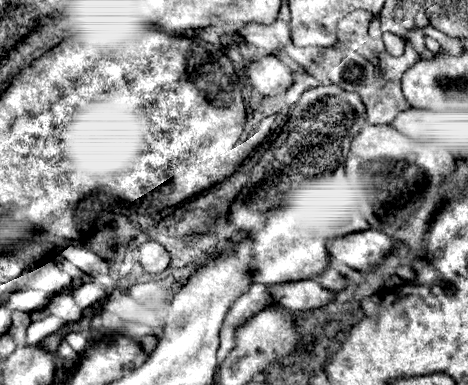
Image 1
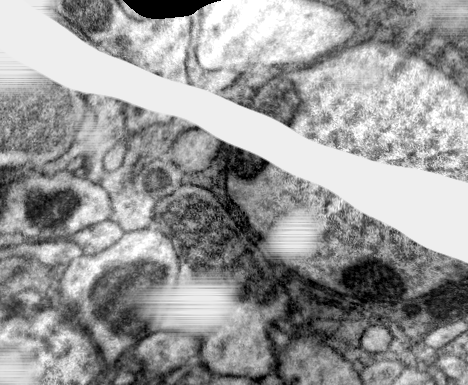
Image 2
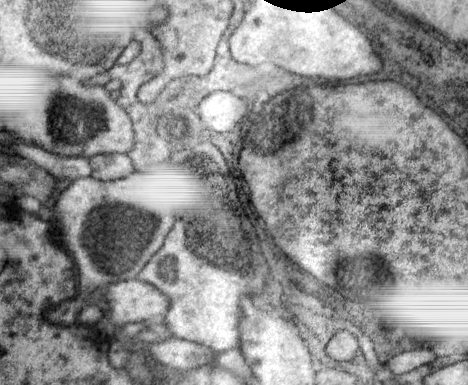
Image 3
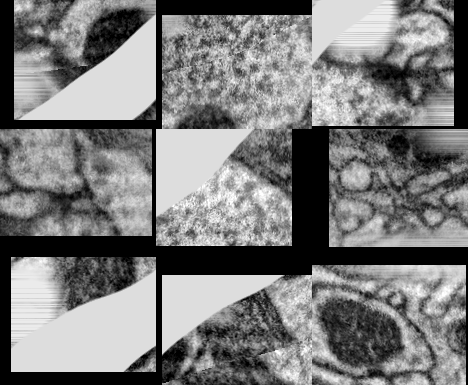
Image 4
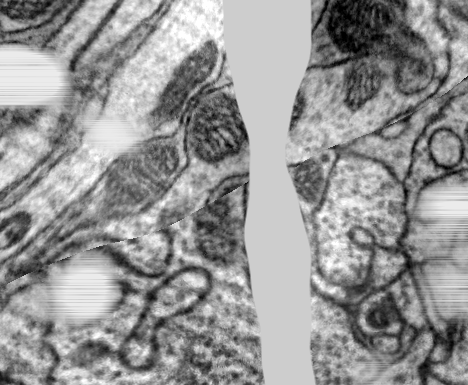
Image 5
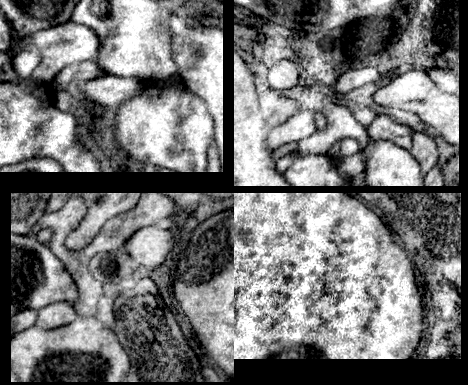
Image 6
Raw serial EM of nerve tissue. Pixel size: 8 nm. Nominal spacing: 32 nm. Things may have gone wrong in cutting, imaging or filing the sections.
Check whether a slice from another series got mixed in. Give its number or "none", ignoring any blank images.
5

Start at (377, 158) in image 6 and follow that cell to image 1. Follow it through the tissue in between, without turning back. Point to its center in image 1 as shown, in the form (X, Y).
(30, 367)

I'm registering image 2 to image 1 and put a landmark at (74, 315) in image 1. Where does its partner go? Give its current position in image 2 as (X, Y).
(464, 383)

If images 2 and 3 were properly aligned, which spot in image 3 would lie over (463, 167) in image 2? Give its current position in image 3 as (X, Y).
(447, 233)

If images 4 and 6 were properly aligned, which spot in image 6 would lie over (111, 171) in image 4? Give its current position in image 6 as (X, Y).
(206, 56)

